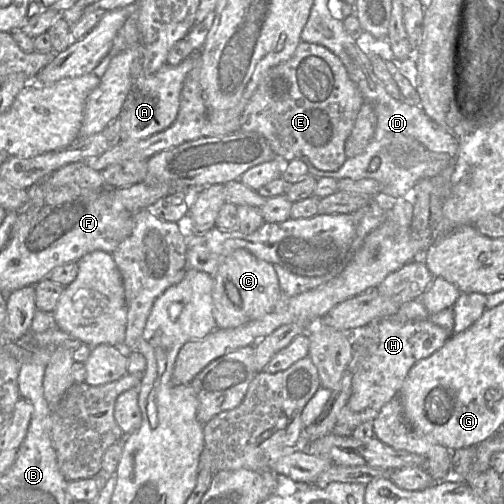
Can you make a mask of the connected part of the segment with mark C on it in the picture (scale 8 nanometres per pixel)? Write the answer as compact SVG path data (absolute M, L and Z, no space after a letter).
M237 249L225 257L213 277L212 315L219 329L236 328L271 313L282 297L274 265L256 258L246 249Z

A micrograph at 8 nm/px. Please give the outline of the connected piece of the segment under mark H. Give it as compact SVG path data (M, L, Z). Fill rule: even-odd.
M392 317L373 320L352 332L355 357L348 364L348 370L353 374L352 392L332 431L339 436L351 436L358 425L373 421L381 408L399 395L411 367L432 355L450 337L445 329L428 320L399 322Z

